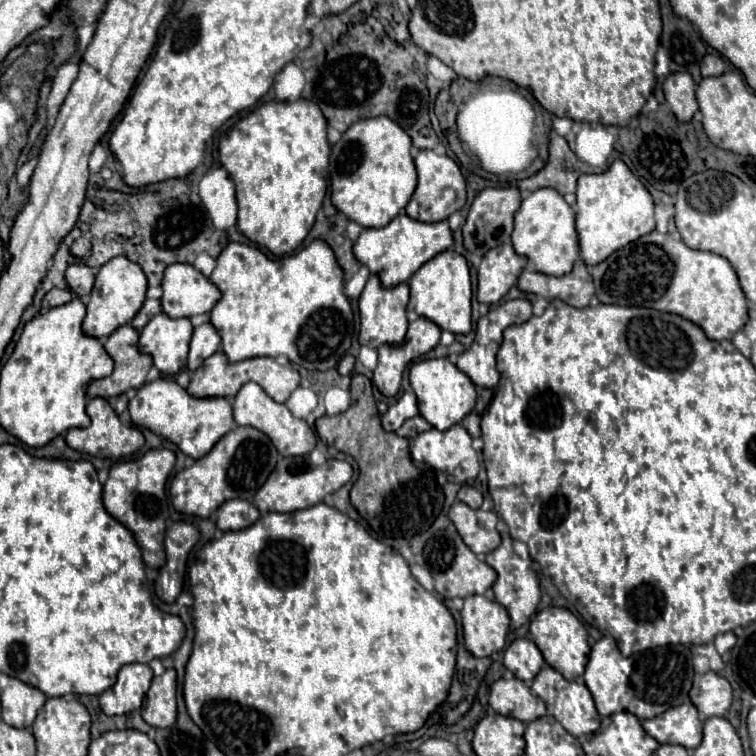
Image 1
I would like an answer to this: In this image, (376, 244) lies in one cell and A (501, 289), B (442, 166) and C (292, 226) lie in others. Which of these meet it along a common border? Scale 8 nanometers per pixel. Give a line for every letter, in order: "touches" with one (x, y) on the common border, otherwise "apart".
A: apart
B: touches (423, 221)
C: apart

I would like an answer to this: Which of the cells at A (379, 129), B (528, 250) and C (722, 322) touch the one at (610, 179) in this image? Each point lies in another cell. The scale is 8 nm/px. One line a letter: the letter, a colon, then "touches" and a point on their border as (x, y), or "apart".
A: apart
B: touches (576, 230)
C: touches (621, 247)

